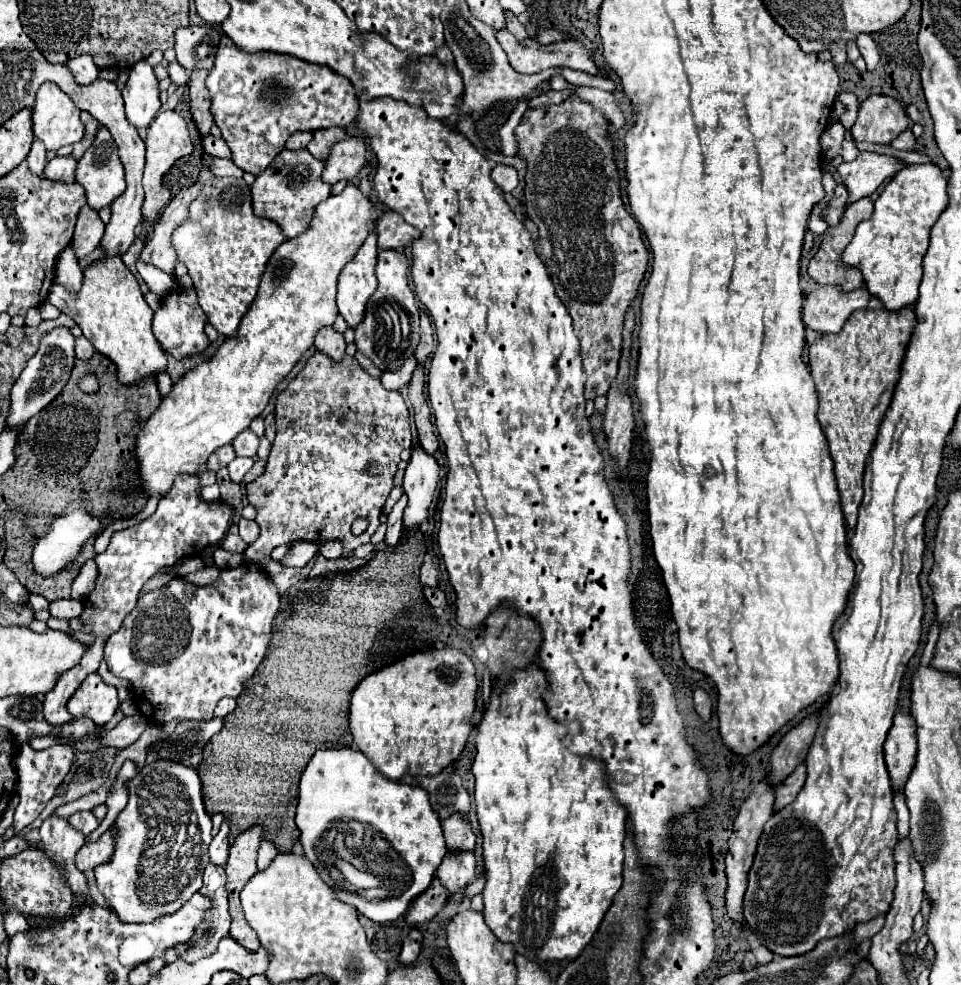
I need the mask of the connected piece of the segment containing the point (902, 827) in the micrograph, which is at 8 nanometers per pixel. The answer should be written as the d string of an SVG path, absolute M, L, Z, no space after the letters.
M903 792L894 793L893 804L897 814L898 840L901 840L909 835L910 830L909 810L906 806L905 795Z

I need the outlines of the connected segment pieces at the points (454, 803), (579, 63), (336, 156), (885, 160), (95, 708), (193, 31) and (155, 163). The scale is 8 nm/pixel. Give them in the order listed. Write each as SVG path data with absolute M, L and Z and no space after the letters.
M440 772L436 776L422 776L420 786L428 792L432 810L440 820L446 820L456 812L466 814L470 810L470 796L454 774Z
M506 28L502 30L496 30L496 40L500 42L500 46L504 48L506 56L508 56L508 62L514 70L518 72L524 72L524 74L536 74L536 72L542 72L546 68L552 68L552 66L560 66L560 68L572 68L572 70L582 70L586 74L592 74L592 76L604 76L606 74L596 66L596 62L592 60L588 48L576 40L566 40L566 42L556 42L556 44L540 44L532 38L526 38L526 40L516 40L510 32L506 32Z
M352 136L334 144L322 180L328 184L336 184L340 180L352 180L360 168L366 164L366 140L360 136Z
M862 152L854 162L840 162L836 166L836 174L848 190L846 206L876 192L882 182L890 180L894 172L902 168L904 164L896 158L876 152Z
M90 674L68 700L68 712L74 718L88 718L96 726L104 726L110 722L114 712L118 710L120 700L116 696L116 688L102 682L98 674Z
M198 24L198 26L186 26L176 30L176 60L186 70L198 70L206 68L210 70L214 66L214 56L220 44L220 32L216 26Z
M166 110L160 112L154 122L148 126L148 134L146 134L146 168L144 168L144 192L146 192L146 200L142 206L142 222L154 222L158 220L158 216L162 214L162 208L170 202L170 190L162 184L164 174L170 170L170 166L182 158L188 156L192 152L192 140L190 140L190 132L188 126L184 122L184 118L174 112L174 110Z

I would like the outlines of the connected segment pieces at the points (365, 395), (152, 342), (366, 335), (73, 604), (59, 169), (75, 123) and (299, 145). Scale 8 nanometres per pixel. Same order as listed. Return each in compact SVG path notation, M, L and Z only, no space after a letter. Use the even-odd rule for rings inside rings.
M316 352L308 364L298 372L284 392L276 398L276 440L266 462L266 470L254 482L246 486L246 496L252 506L256 506L256 522L260 526L260 536L244 552L248 562L266 566L270 562L270 552L276 546L290 544L296 540L306 542L342 542L342 558L352 558L352 552L368 544L376 528L380 526L382 506L394 486L392 478L398 470L400 452L410 448L410 414L400 392L386 392L378 378L372 378L360 368L356 358L344 356L342 362L330 364ZM356 518L366 518L370 524L362 536L354 536L350 526Z
M114 256L114 260L98 260L88 266L78 294L68 294L64 286L54 284L48 302L82 328L96 352L114 362L120 384L128 386L142 378L156 378L160 372L166 372L166 354L152 334L154 310L146 304L136 278L124 266L120 256Z
M380 250L376 264L378 288L370 298L366 316L356 328L356 346L366 354L382 372L398 370L418 346L418 306L414 292L408 286L408 258L398 250Z
M54 600L48 606L50 616L54 616L54 618L66 618L66 620L78 618L82 614L82 610L84 610L84 604L80 600Z
M56 156L44 168L44 176L56 182L74 182L74 172L76 160L72 156Z
M46 82L40 86L36 94L34 114L32 114L32 128L34 136L46 144L46 150L58 150L66 144L76 144L84 136L84 124L80 120L80 110L74 106L74 102L52 82Z
M296 132L290 136L290 140L286 142L288 150L302 150L306 148L306 144L312 140L312 132Z

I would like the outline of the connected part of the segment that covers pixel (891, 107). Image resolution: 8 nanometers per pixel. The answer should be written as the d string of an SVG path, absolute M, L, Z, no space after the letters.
M874 94L860 104L858 120L852 126L852 136L856 142L890 144L908 126L908 114L898 100Z

